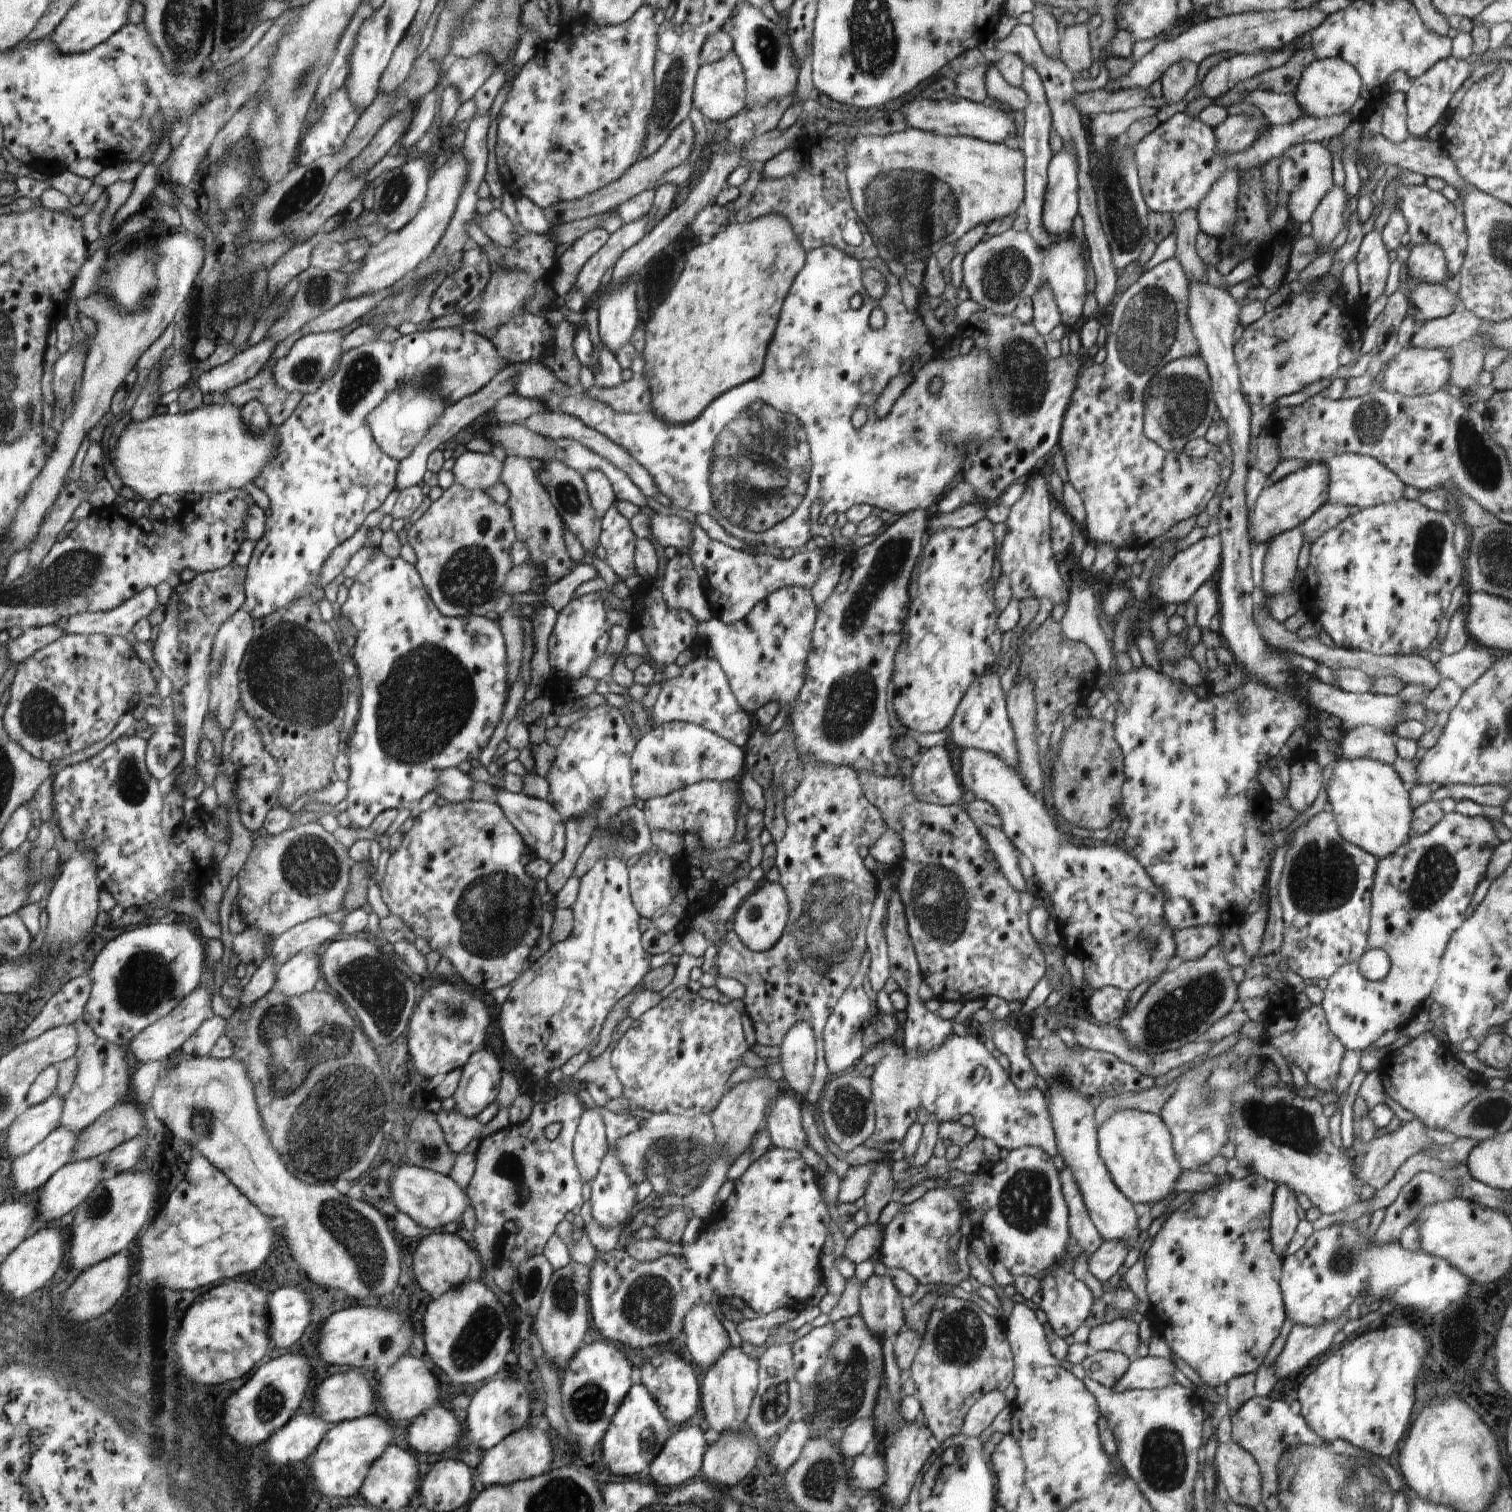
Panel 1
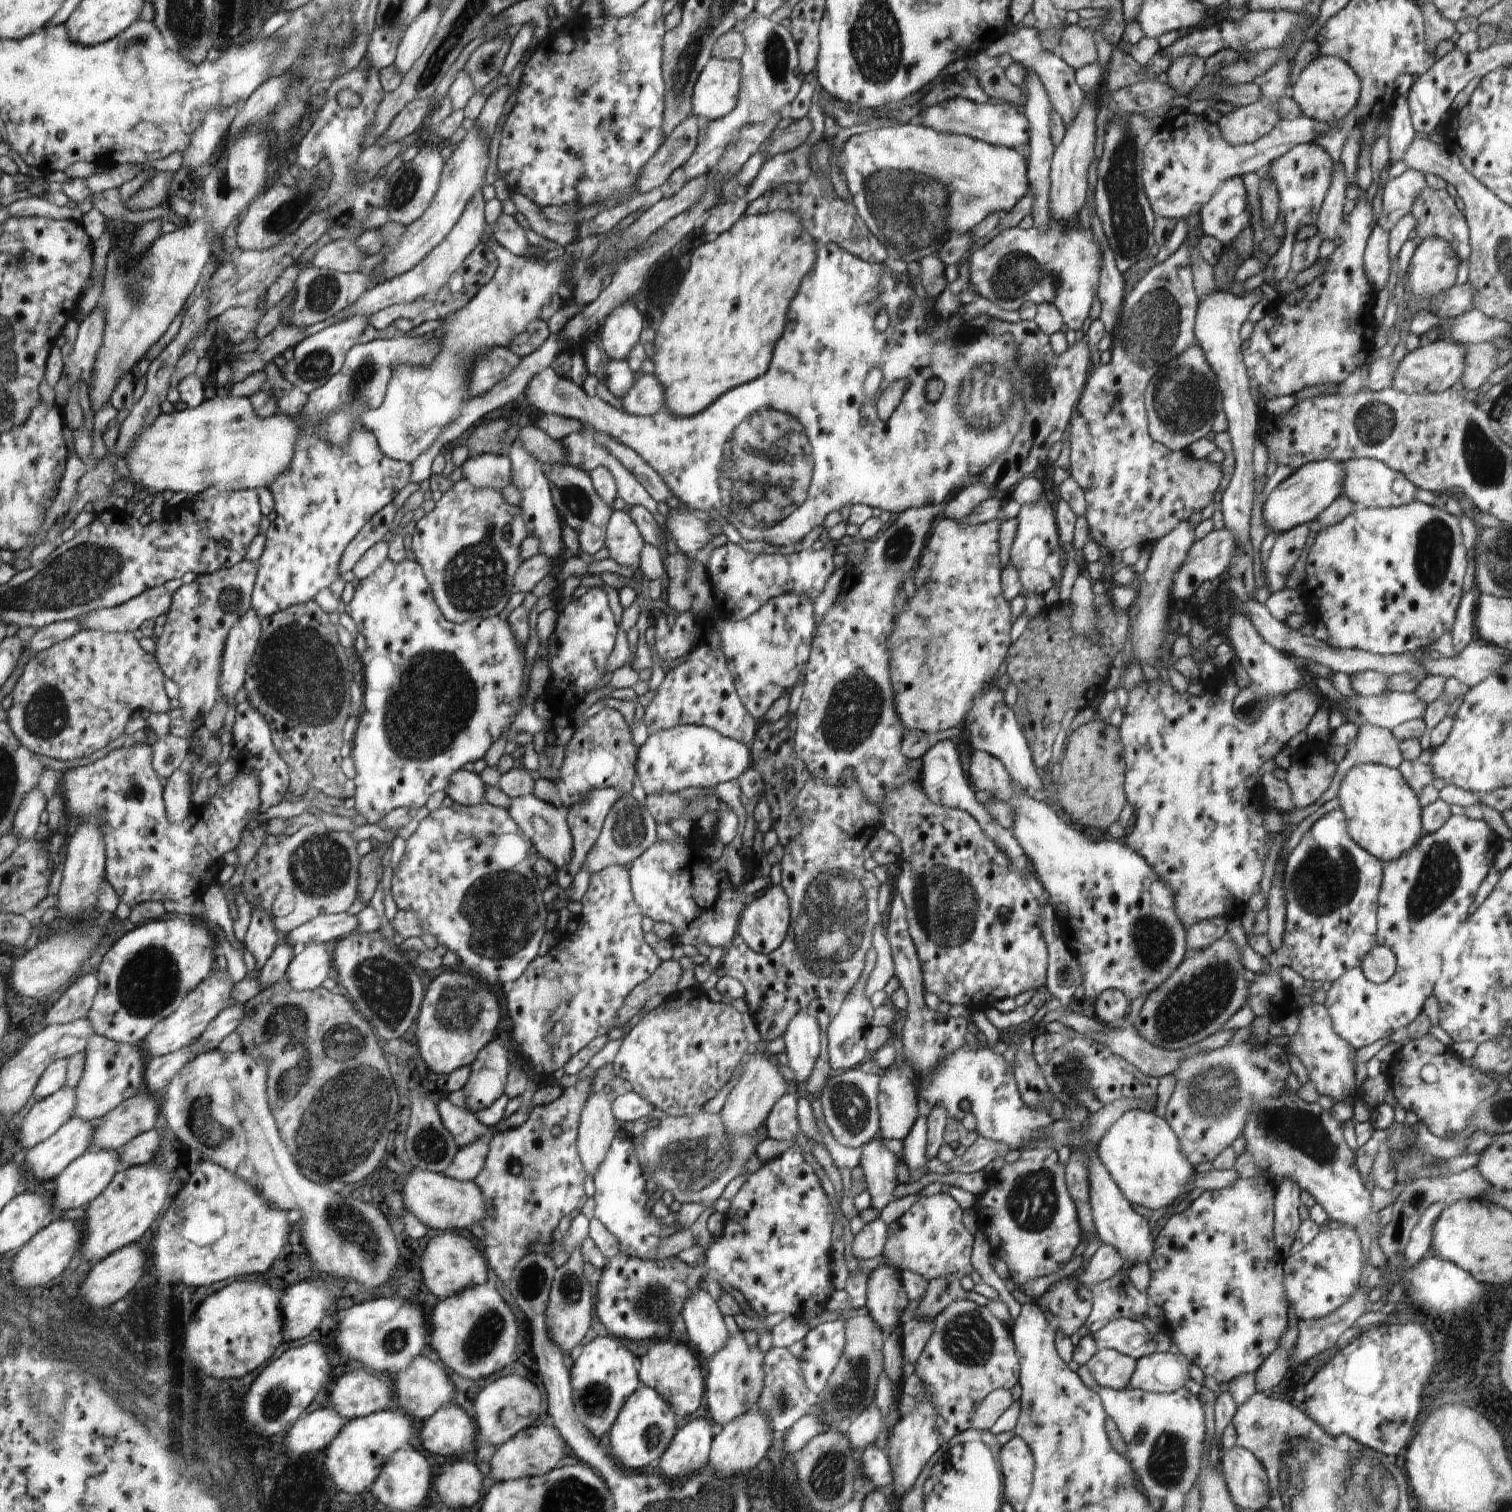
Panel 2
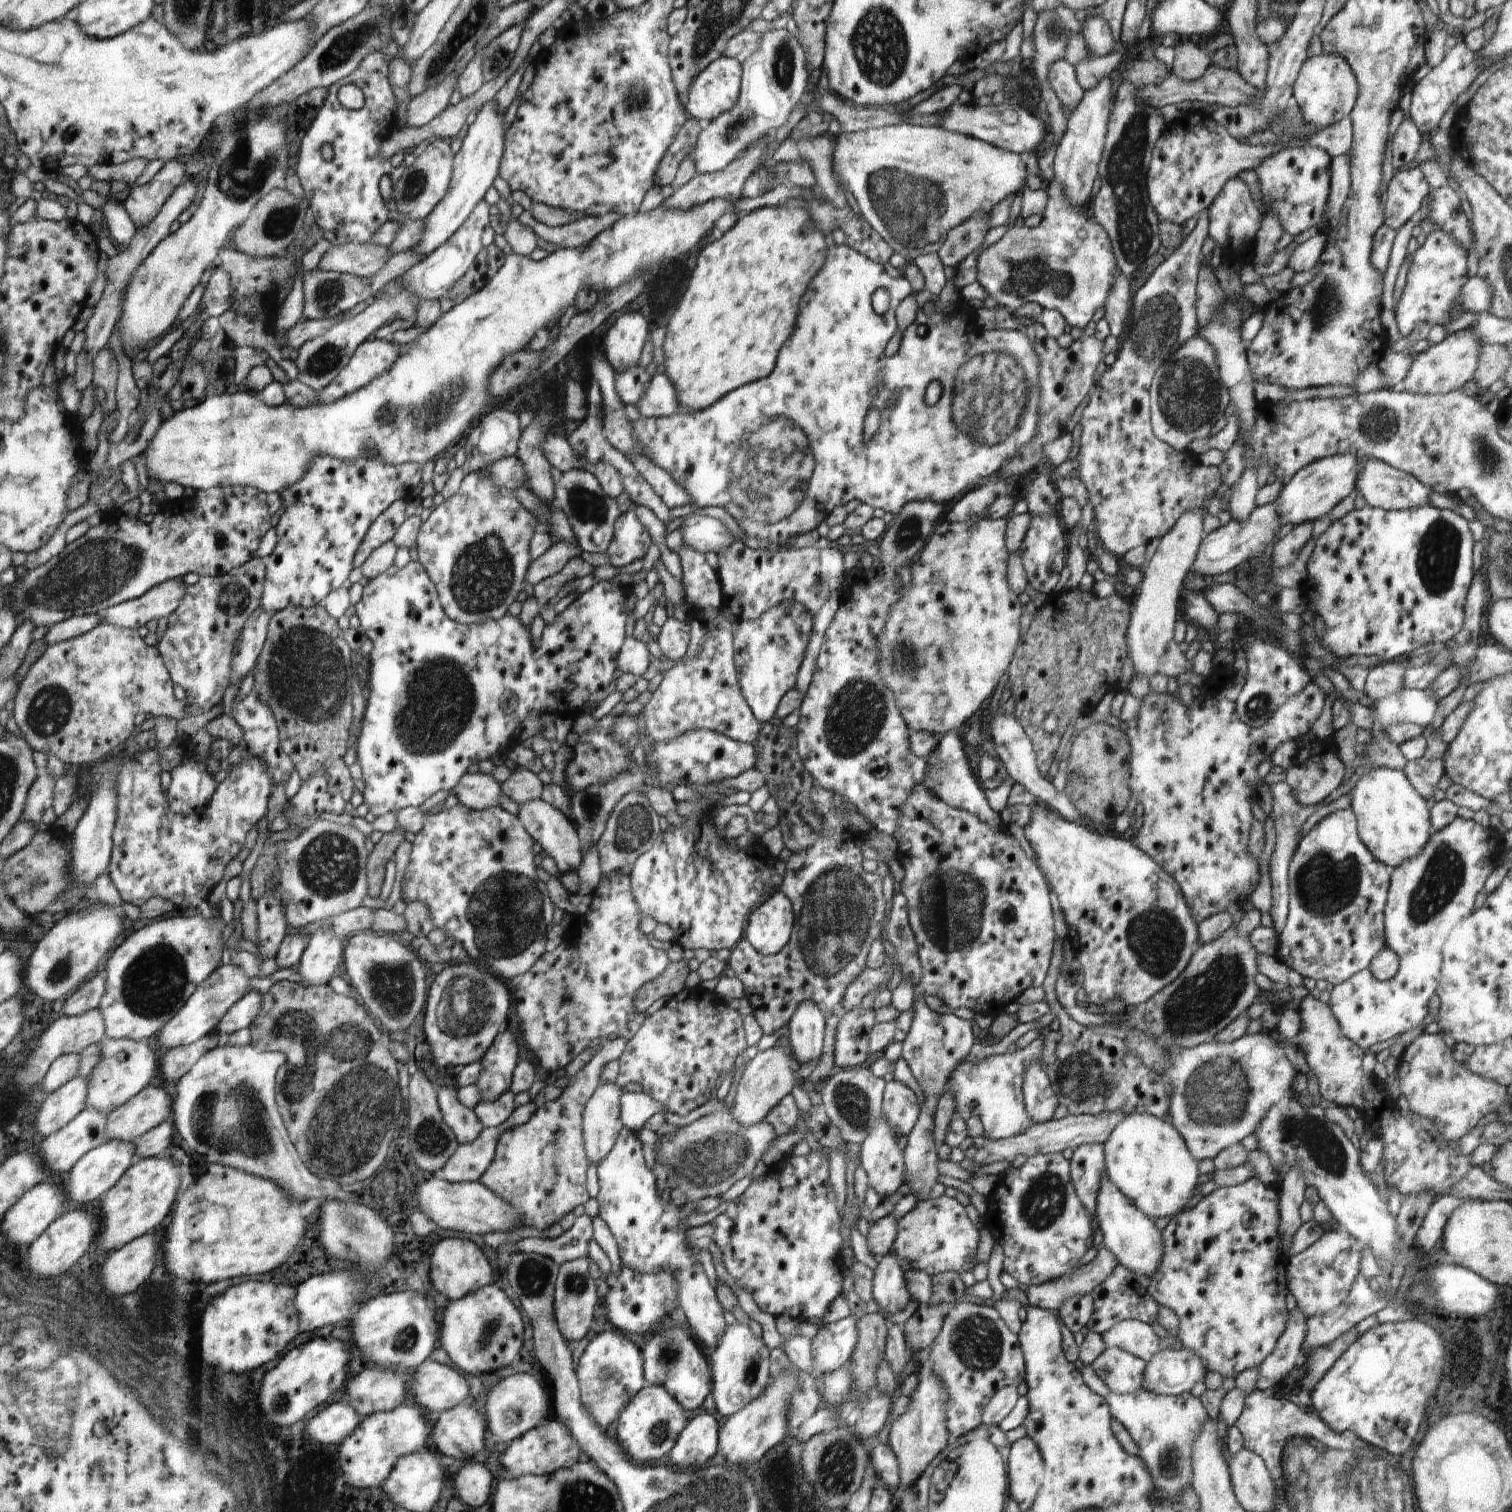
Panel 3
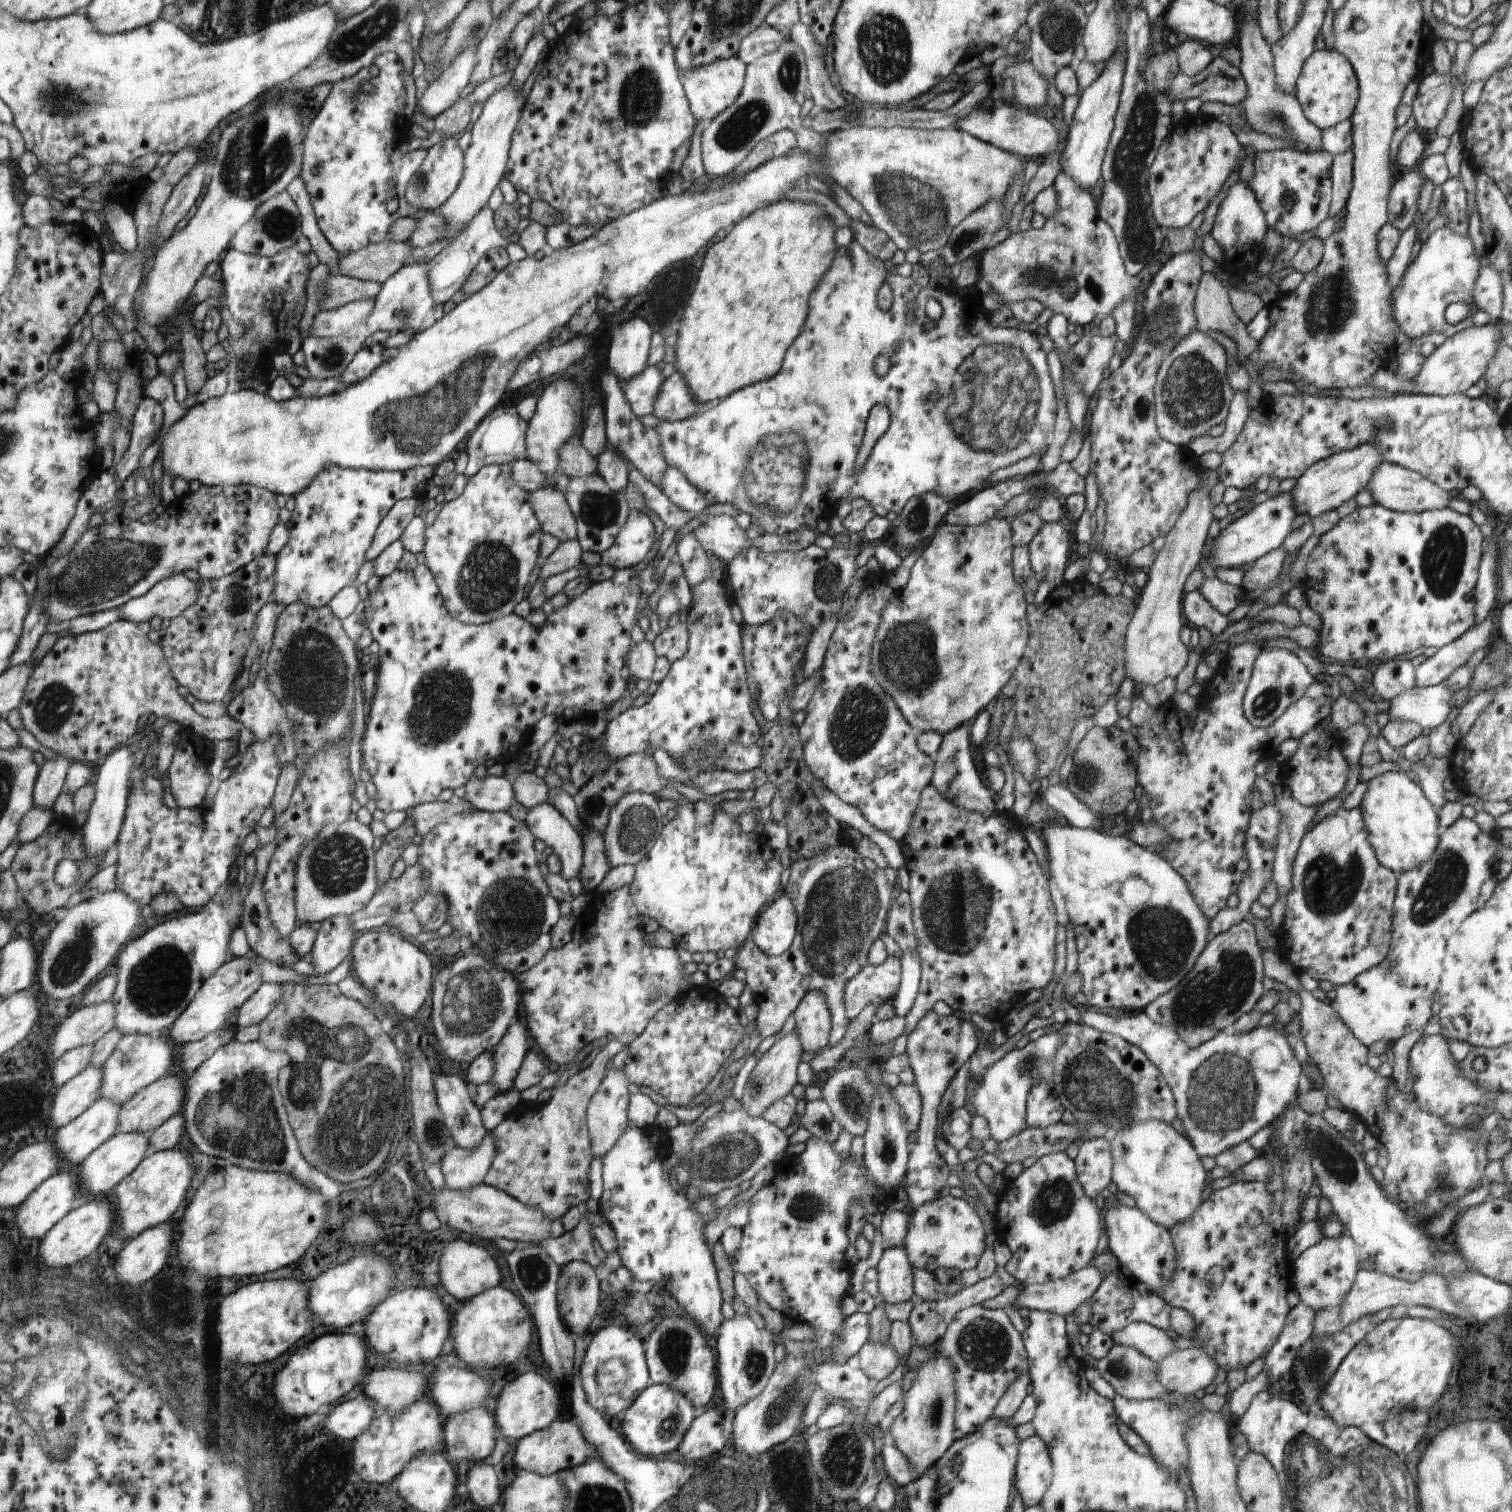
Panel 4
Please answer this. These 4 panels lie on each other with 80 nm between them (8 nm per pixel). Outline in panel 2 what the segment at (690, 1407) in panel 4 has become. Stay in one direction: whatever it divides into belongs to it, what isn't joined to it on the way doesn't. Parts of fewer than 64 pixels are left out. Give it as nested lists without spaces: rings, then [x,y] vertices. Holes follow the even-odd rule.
[[[640,1386],[626,1400],[616,1417],[616,1422],[609,1430],[610,1449],[608,1450],[611,1457],[616,1460],[615,1464],[622,1464],[630,1472],[638,1470],[644,1474],[660,1473],[660,1459],[670,1446],[680,1425],[679,1420],[675,1418],[674,1409],[660,1396],[660,1392],[656,1392],[656,1388]]]

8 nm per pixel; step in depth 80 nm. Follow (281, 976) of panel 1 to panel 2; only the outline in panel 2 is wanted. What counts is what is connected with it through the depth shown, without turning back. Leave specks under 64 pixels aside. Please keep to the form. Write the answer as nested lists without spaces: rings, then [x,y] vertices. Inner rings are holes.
[[[310,942],[302,952],[296,952],[286,970],[288,984],[299,992],[316,991],[332,976],[332,952],[322,942]]]

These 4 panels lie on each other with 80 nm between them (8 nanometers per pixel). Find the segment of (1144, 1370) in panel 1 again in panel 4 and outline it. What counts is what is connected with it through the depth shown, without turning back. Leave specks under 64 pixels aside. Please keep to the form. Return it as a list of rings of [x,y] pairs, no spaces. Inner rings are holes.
[[[1196,1347],[1176,1349],[1157,1363],[1157,1381],[1172,1395],[1193,1395],[1212,1384],[1218,1366]]]

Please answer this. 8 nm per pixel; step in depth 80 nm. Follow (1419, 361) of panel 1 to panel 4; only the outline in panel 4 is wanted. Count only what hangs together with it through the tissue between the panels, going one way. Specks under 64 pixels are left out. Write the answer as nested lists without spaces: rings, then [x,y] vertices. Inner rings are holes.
[[[1497,321],[1485,326],[1470,326],[1454,334],[1424,360],[1420,372],[1413,379],[1416,393],[1442,397],[1465,394],[1476,382],[1484,378],[1484,370],[1488,368],[1488,362],[1494,356],[1494,352],[1500,348],[1500,340],[1502,340],[1502,330],[1498,328]]]

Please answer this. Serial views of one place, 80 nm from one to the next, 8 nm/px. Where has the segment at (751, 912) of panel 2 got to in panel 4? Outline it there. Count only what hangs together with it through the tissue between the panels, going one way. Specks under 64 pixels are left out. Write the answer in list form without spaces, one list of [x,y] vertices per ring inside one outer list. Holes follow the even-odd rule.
[[[780,896],[771,907],[764,910],[759,922],[755,924],[751,940],[767,956],[781,956],[790,950],[797,938],[798,916],[790,898]]]

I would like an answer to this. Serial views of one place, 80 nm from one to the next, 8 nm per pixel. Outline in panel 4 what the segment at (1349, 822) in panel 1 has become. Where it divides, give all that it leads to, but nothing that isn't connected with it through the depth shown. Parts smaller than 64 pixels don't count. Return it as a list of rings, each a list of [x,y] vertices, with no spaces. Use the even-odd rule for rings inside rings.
[[[1384,772],[1370,779],[1367,786],[1359,809],[1378,862],[1397,874],[1423,863],[1434,852],[1442,831],[1437,809],[1422,789],[1402,772]]]

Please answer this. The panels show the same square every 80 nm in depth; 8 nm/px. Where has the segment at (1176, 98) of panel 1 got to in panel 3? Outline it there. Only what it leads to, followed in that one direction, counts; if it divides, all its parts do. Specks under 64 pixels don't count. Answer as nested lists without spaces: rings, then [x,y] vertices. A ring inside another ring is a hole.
[[[1179,40],[1174,47],[1171,73],[1183,81],[1198,80],[1212,63],[1211,55],[1196,40]]]

